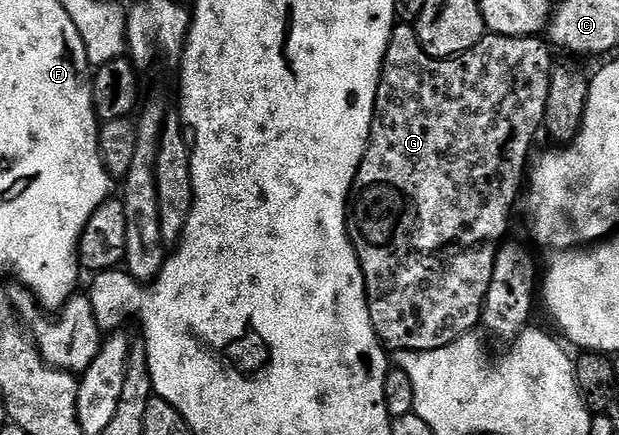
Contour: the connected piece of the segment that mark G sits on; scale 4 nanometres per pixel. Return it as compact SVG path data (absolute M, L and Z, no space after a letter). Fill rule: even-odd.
M395 24L392 35L388 39L388 51L384 55L382 74L378 80L370 142L358 168L354 186L350 188L346 223L346 231L350 234L350 241L354 244L366 280L366 302L370 308L372 327L378 332L378 338L382 340L383 346L394 351L411 349L423 353L448 347L448 343L479 328L484 299L492 283L496 255L509 234L506 232L510 229L510 212L514 209L514 200L517 199L518 192L520 197L524 189L524 178L527 176L528 162L531 160L530 148L534 145L534 136L537 135L538 129L540 133L545 122L552 68L550 52L552 52L551 46L538 35L505 37L491 33L476 47L472 47L467 53L462 53L458 57L429 57L422 50L422 44L418 41L418 30L413 24Z

